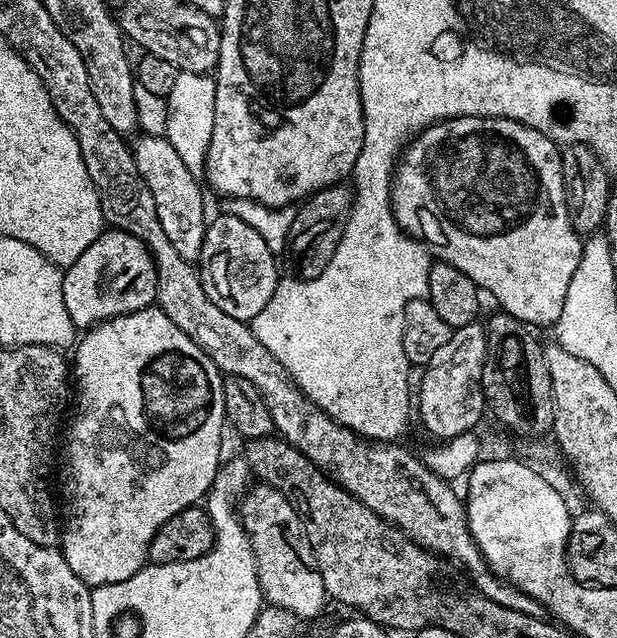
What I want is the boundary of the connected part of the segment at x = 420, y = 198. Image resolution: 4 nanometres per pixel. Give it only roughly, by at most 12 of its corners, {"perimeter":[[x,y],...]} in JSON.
{"perimeter":[[429,124],[392,213],[503,311],[555,325],[584,240],[561,149]]}

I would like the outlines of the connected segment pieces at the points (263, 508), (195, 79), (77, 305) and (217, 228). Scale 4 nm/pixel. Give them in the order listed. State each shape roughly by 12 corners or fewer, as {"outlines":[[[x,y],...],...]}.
{"outlines":[[[260,482],[238,511],[265,601],[301,618],[329,595],[296,505]],[[177,71],[163,131],[186,170],[203,177],[216,82]],[[101,232],[63,269],[80,330],[157,303],[134,234]],[[220,214],[198,261],[208,300],[250,322],[278,283],[258,230]]]}

